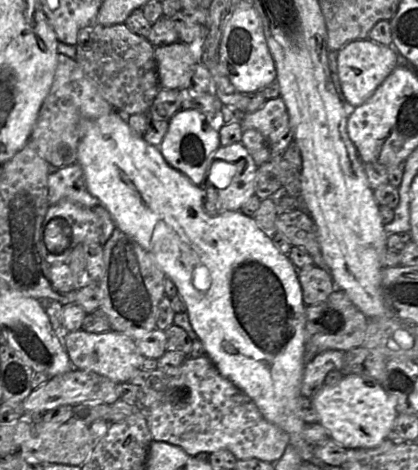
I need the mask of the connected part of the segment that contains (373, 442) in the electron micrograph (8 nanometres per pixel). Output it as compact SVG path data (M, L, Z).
M344 375L334 386L322 385L312 397L319 415L319 423L330 433L330 437L346 449L373 448L380 445L394 429L398 415L395 400L381 384L371 377Z

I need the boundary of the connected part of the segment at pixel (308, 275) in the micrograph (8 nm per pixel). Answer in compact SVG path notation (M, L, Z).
M312 265L297 270L297 274L302 289L302 298L306 306L324 301L336 288L326 268Z

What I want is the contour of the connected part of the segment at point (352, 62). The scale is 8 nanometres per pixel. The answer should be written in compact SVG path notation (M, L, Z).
M358 39L344 45L337 56L338 75L348 103L357 107L366 102L398 66L396 50L392 45L382 45L370 39Z

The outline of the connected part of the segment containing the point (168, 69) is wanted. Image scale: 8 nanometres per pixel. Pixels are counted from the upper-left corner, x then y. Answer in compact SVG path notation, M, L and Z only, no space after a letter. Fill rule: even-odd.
M182 42L154 49L160 87L163 89L187 89L197 64L189 46Z

